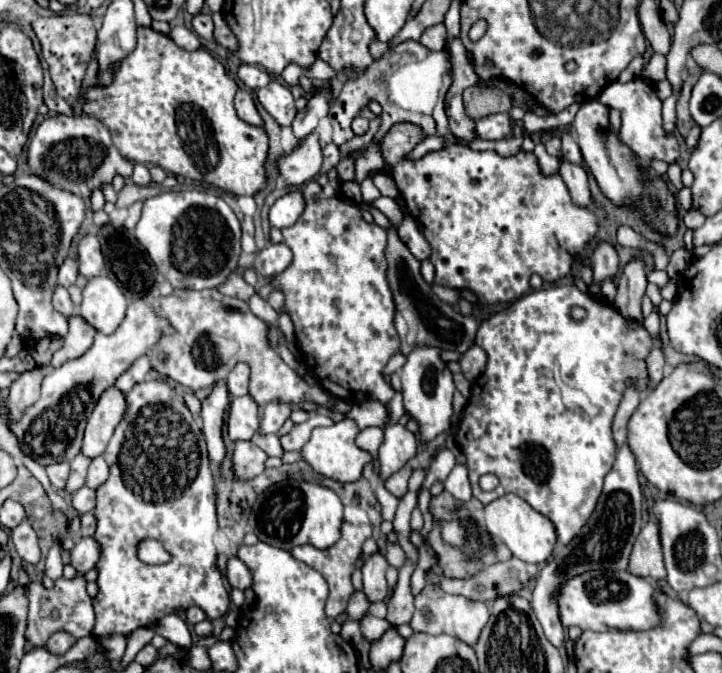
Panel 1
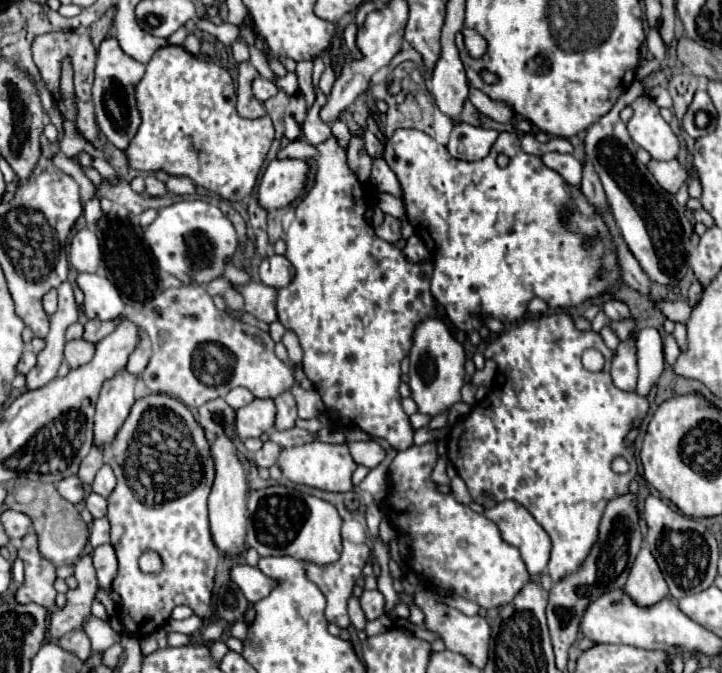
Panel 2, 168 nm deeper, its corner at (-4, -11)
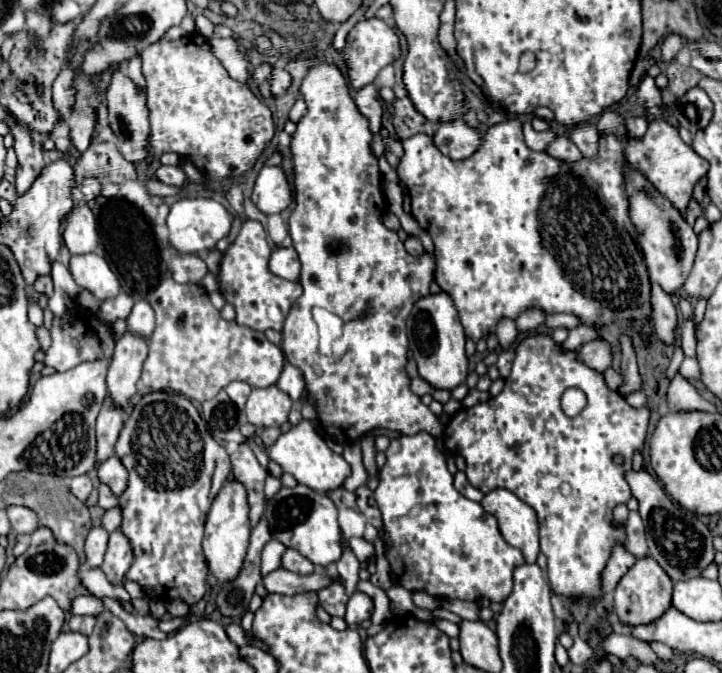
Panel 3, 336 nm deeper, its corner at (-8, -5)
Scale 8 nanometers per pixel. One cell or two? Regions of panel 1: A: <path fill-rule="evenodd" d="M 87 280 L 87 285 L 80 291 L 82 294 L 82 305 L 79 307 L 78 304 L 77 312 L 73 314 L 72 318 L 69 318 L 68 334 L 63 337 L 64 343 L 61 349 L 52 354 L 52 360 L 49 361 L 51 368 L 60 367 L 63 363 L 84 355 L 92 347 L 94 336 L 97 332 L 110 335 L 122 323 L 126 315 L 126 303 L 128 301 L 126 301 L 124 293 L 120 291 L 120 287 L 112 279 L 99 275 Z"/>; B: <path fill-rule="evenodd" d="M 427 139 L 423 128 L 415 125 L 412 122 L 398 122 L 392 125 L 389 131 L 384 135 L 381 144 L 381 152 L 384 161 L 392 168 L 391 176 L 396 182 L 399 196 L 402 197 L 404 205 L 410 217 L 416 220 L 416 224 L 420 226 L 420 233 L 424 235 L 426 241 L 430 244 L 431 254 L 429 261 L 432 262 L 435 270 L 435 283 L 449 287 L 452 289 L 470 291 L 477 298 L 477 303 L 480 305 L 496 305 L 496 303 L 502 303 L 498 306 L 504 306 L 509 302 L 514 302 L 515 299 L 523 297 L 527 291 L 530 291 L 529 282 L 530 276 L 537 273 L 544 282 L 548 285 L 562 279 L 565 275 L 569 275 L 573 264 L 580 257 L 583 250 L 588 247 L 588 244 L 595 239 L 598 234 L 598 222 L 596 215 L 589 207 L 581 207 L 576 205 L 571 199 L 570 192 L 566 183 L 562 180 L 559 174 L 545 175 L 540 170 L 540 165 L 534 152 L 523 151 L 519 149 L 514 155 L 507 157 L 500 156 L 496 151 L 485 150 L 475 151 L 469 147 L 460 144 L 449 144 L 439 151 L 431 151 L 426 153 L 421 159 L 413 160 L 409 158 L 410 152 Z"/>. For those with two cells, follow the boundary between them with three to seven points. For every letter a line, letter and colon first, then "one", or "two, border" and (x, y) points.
A: two, border (77, 311), (87, 322), (96, 332)
B: one

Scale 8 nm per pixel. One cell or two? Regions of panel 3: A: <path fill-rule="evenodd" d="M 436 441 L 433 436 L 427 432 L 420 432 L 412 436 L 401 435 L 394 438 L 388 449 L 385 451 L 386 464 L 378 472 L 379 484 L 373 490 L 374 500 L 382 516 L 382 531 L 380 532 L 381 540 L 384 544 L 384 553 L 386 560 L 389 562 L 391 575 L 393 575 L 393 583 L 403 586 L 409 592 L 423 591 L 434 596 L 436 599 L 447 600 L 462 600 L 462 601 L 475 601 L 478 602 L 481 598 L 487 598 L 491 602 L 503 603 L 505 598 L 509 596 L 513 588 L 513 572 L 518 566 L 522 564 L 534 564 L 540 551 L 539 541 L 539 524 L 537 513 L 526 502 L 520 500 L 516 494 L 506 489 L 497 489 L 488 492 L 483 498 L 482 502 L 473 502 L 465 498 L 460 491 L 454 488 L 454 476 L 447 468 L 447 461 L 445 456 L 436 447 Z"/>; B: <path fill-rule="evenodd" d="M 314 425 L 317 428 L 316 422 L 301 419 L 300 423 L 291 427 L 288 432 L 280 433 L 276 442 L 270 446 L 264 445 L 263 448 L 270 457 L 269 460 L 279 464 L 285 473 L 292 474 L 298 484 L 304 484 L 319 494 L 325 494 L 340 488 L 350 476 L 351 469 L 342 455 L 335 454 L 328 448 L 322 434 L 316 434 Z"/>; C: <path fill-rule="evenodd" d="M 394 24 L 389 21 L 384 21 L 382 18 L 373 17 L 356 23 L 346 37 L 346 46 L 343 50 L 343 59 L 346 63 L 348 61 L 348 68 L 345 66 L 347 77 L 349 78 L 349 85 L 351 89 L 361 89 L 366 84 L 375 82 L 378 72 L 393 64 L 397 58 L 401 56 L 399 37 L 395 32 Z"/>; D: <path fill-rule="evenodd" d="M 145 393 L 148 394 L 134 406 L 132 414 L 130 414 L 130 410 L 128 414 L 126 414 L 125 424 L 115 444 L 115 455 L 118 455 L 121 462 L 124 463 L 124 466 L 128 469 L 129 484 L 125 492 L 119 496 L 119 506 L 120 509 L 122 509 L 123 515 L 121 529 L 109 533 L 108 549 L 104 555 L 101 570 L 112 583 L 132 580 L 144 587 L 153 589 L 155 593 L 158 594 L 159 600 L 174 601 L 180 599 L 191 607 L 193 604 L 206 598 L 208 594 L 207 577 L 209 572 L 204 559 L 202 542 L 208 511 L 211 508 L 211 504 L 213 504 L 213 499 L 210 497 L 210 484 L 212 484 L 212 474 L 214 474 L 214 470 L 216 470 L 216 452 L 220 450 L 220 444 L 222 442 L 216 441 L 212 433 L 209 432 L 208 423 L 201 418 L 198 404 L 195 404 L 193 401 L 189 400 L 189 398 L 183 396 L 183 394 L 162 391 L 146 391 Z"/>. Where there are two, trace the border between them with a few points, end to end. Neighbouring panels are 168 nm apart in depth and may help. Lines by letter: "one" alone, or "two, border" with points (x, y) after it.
A: two, border (479, 503), (495, 519), (499, 533), (511, 545), (521, 551), (525, 562)
B: one
C: one
D: two, border (121, 528), (133, 552), (133, 561), (125, 572), (125, 579)

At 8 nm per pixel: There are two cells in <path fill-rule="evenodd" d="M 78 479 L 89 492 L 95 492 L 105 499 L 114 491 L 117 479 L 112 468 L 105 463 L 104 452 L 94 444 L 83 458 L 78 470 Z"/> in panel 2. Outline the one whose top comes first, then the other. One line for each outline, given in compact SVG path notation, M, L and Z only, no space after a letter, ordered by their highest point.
M94 444L90 452L83 458L78 470L78 479L83 487L90 488L100 467L105 464L104 452Z
M105 463L96 473L93 484L90 485L89 492L95 492L95 494L108 499L108 496L114 491L116 483L116 475L112 471L112 468Z

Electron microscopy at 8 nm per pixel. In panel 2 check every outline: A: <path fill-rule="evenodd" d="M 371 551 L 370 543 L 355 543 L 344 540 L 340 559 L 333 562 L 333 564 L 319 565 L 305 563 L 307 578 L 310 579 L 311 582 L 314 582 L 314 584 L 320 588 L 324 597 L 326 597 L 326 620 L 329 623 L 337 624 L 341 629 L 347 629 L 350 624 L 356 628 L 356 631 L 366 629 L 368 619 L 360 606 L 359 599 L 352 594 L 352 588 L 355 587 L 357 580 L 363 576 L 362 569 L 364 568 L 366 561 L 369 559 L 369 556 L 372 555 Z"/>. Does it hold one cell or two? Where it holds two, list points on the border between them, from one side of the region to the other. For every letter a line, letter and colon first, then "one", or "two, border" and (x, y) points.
A: two, border (353, 595), (347, 601), (347, 613), (351, 623)

